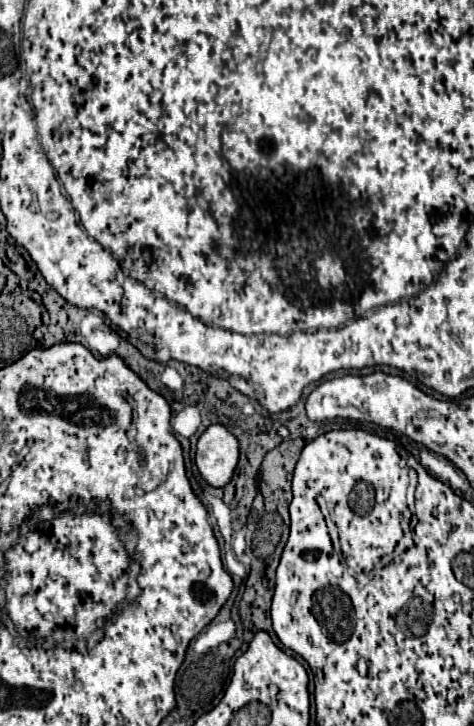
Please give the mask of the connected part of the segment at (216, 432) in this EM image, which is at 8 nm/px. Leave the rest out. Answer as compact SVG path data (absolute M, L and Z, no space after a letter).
M209 425L197 441L195 463L213 487L223 487L233 477L239 461L239 441L223 425Z

